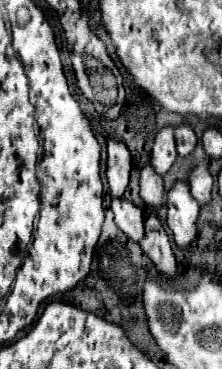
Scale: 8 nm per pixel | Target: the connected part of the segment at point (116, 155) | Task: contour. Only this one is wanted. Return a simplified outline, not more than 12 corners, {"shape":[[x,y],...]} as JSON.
{"shape":[[108,139],[106,177],[112,199],[128,187],[132,157],[126,145]]}

